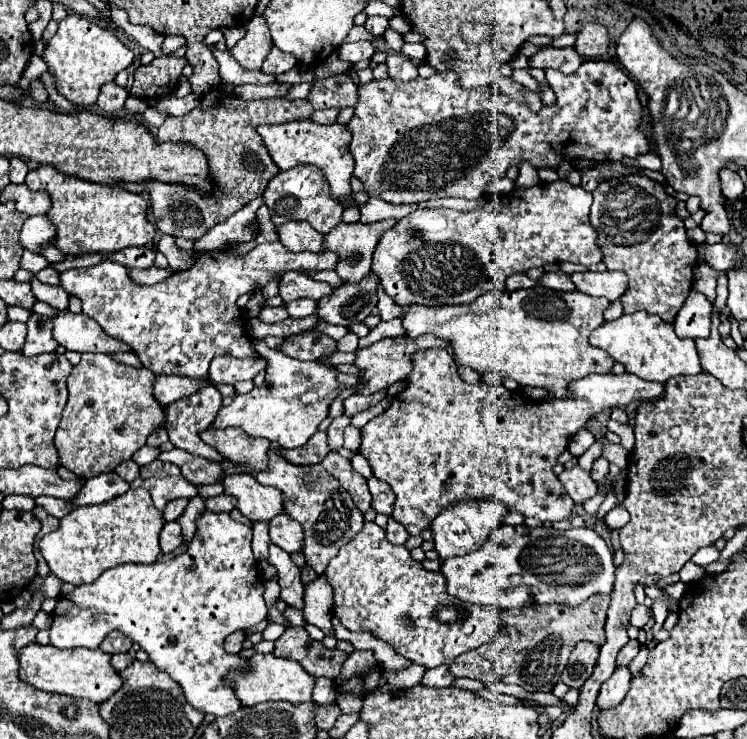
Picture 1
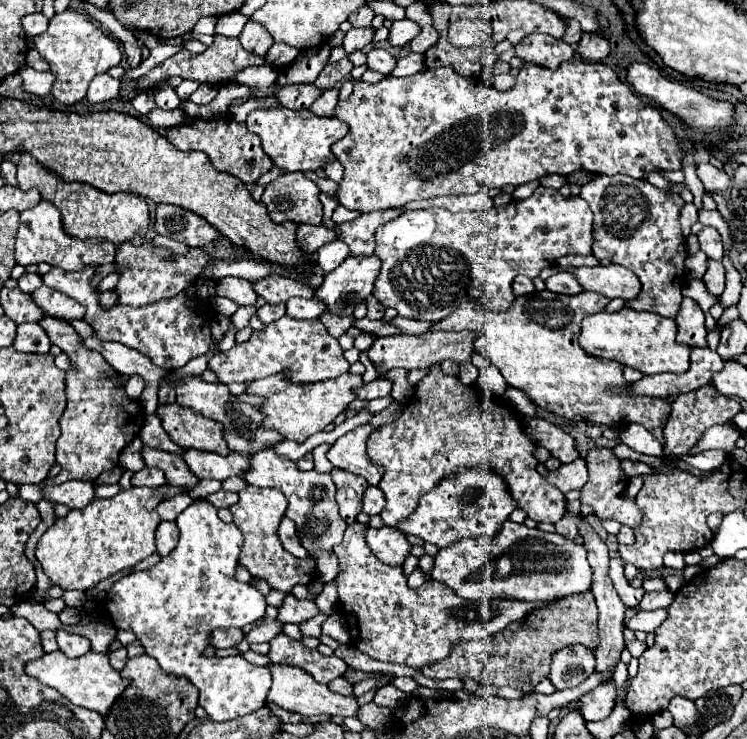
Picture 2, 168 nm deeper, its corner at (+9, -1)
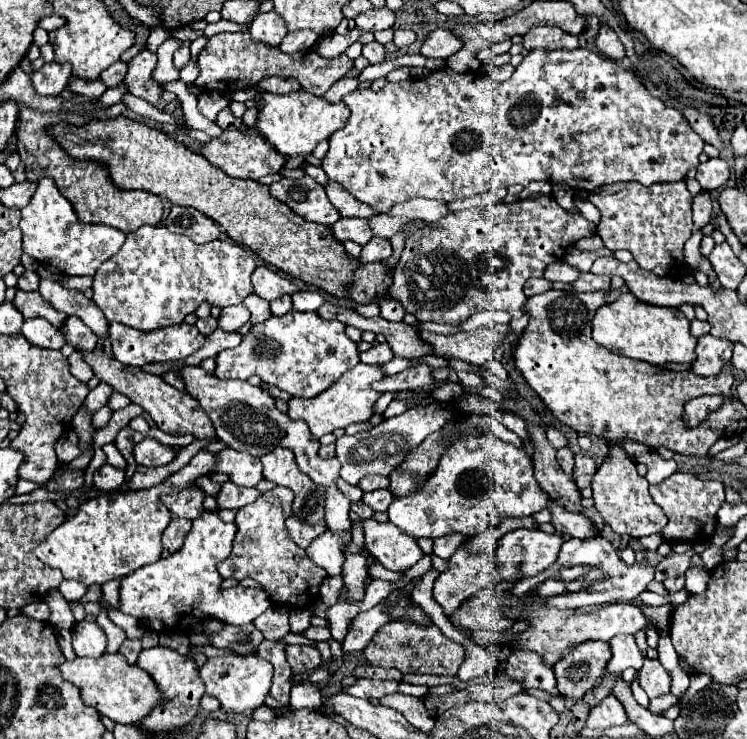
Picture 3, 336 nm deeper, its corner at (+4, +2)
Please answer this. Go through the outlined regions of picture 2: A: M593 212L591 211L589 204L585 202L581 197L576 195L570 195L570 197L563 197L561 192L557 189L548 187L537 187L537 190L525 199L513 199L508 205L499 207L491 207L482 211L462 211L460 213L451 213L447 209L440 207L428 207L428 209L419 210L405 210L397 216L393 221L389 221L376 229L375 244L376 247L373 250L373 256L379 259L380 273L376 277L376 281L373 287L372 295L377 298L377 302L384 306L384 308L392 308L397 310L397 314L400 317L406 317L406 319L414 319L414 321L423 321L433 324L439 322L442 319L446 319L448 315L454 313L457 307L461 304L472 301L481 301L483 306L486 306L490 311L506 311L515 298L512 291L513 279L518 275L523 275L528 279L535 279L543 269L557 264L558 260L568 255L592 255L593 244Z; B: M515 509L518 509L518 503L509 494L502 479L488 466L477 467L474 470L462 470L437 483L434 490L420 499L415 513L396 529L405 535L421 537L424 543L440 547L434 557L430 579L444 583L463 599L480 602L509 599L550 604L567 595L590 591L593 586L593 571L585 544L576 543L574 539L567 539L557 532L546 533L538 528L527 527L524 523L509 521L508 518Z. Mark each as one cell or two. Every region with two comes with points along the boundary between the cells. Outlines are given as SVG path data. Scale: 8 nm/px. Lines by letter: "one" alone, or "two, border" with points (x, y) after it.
A: one
B: two, border (507, 520), (490, 536), (477, 535), (460, 538), (449, 546), (440, 548)

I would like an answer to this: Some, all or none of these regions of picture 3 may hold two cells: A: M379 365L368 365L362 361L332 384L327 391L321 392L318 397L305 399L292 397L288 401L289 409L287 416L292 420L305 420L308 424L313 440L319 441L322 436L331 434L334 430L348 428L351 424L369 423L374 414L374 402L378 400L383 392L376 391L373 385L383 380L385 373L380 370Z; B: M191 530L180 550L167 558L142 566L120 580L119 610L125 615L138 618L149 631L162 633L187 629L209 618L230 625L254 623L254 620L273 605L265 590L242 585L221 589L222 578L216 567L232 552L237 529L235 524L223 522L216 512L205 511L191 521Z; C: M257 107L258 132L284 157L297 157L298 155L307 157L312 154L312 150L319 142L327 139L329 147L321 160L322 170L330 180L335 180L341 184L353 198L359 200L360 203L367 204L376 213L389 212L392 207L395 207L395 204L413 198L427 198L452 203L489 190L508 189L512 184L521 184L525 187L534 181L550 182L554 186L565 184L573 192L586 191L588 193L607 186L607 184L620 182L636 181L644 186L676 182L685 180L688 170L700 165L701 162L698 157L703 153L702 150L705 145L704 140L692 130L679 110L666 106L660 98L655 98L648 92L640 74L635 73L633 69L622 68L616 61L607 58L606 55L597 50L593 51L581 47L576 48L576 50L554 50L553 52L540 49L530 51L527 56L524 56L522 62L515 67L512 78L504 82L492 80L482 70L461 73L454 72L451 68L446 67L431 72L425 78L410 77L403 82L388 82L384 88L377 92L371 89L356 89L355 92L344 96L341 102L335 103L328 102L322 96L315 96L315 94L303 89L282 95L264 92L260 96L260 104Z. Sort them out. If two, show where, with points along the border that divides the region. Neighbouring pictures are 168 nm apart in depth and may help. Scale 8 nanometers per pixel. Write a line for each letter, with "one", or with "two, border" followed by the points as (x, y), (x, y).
A: one
B: one
C: two, border (341, 102), (349, 109), (349, 113), (343, 125), (326, 138)

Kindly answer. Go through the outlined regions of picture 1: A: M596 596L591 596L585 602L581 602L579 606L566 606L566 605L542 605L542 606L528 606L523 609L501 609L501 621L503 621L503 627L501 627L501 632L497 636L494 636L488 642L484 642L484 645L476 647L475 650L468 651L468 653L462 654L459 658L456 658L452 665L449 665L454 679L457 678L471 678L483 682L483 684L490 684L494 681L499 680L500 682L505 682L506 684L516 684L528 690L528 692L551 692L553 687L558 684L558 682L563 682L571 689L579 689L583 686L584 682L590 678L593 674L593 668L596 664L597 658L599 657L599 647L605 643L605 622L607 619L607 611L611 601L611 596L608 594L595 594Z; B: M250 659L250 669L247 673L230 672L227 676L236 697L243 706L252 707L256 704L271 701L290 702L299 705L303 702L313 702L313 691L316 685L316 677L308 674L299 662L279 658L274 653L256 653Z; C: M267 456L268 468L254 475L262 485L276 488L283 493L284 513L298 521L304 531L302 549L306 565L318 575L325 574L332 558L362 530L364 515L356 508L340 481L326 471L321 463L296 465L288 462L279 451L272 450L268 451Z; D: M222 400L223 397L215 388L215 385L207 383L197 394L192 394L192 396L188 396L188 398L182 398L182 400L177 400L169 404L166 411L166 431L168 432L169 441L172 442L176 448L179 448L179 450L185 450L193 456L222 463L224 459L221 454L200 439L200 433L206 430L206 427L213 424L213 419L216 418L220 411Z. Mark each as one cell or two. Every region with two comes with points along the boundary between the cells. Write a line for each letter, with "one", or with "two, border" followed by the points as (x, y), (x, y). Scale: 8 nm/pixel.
A: two, border (599, 646), (591, 641), (581, 640), (569, 653), (567, 662), (560, 674), (561, 680)
B: one
C: one
D: one

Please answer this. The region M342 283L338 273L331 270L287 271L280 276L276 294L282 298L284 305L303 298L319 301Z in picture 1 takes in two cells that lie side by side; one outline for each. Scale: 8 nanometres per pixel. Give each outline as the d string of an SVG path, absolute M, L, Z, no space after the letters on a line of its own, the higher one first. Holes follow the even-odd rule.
M300 270L302 274L305 276L309 276L312 280L317 280L318 282L326 282L332 289L336 289L336 287L340 286L343 283L343 280L340 279L338 273L331 270Z
M287 271L280 276L277 293L282 298L284 305L294 300L310 298L319 301L328 297L332 288L326 282L312 280L300 271Z

